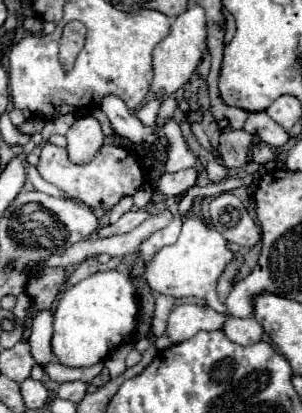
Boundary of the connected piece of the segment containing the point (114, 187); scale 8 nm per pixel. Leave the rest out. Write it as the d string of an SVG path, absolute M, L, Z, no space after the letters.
M45 144L39 154L37 172L43 180L63 188L73 200L79 200L95 210L109 210L113 204L117 204L123 196L135 194L135 190L143 184L143 172L135 158L127 154L121 146L103 146L97 154L97 158L85 166L71 164L67 158L67 150L59 148L55 144Z

